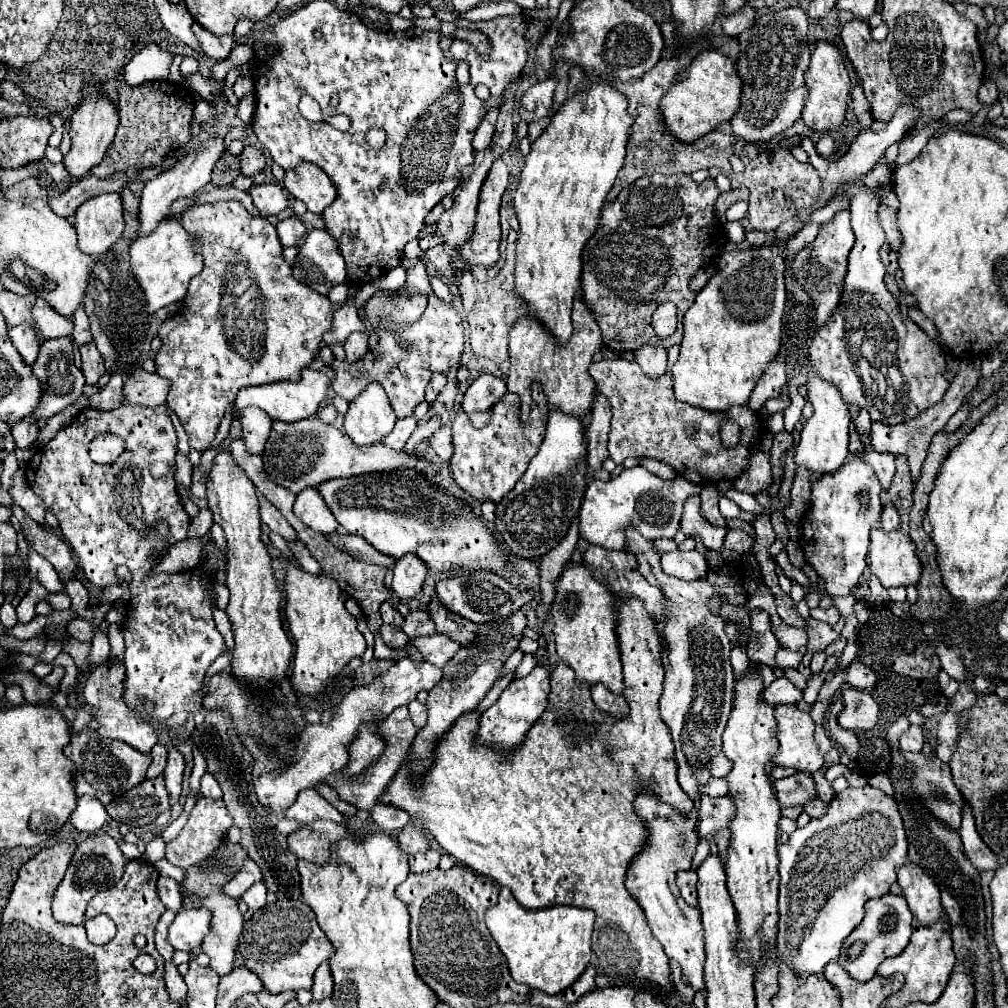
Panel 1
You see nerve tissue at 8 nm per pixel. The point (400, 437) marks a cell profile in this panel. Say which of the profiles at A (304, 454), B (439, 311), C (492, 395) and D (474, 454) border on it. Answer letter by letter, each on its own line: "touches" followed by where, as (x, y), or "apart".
A: touches (391, 447)
B: touches (404, 416)
C: apart
D: apart

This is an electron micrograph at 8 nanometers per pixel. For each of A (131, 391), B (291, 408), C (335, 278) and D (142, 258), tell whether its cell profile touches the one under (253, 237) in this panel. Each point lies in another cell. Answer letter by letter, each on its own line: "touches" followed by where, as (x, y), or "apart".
A: touches (170, 383)
B: touches (271, 382)
C: touches (310, 287)
D: touches (196, 251)

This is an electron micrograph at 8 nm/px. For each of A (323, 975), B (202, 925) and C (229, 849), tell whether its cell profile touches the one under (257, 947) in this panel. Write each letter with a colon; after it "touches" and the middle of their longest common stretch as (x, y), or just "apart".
A: touches (315, 971)
B: apart
C: touches (240, 934)

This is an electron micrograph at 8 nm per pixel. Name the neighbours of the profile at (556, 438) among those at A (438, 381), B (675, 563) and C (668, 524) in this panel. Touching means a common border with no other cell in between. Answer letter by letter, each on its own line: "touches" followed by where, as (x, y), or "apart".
A: apart
B: apart
C: touches (582, 500)

